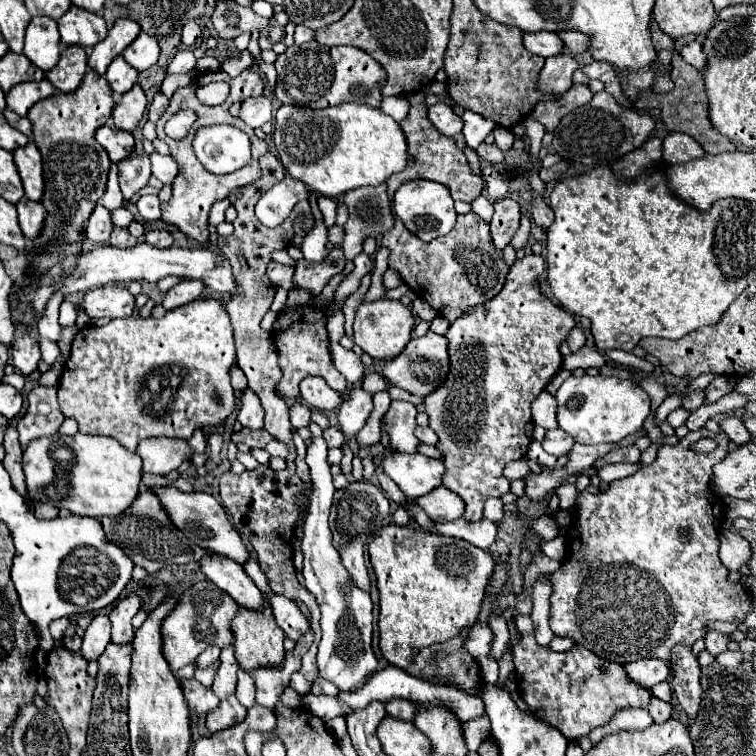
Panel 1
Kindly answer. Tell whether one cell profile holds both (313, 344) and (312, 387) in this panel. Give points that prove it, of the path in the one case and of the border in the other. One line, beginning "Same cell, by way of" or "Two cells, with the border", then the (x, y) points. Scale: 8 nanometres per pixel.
Two cells, with the border (299, 397), (300, 383), (306, 377), (312, 375), (324, 378), (333, 390), (342, 394)

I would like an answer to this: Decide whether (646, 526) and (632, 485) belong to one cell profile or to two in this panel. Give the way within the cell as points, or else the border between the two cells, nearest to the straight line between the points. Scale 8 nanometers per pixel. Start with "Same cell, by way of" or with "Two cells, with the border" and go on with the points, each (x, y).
Same cell, by way of (639, 526), (626, 510)

